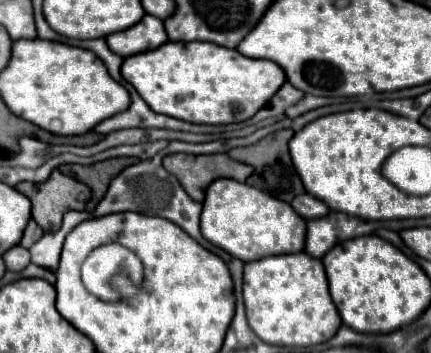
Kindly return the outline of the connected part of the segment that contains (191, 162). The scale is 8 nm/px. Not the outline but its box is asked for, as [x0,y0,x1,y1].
[164,154,252,202]

